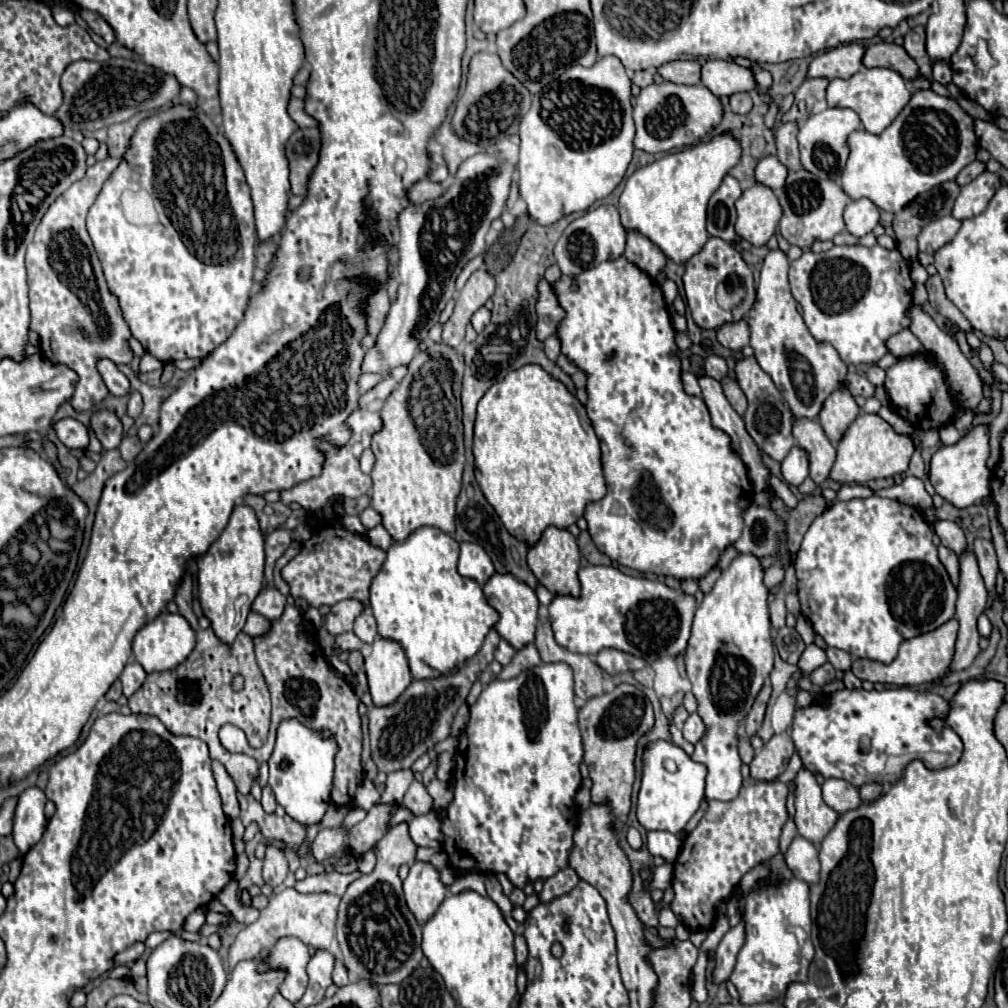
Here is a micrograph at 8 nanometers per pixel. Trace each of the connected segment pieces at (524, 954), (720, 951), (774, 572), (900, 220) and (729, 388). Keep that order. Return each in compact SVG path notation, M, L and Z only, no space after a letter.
M516 935L516 963L520 967L524 967L528 959L528 947L526 947L526 939L522 935Z
M738 923L736 927L732 927L724 935L724 939L720 941L720 945L716 949L714 971L712 971L712 981L716 985L724 983L730 977L730 973L732 973L732 969L736 965L736 955L740 951L742 943L744 943L744 923Z
M778 563L776 565L770 565L768 569L764 569L764 585L768 589L778 587L782 583L782 579L784 579L784 569Z
M948 181L934 187L928 193L922 193L912 203L908 203L900 213L896 213L892 221L894 239L898 243L900 253L908 261L914 261L918 255L916 237L920 235L920 231L930 221L950 215L958 193L960 193L960 185L956 185L956 181Z
M724 377L722 379L722 389L724 389L724 395L728 397L730 405L736 409L736 413L738 415L744 415L744 411L746 411L746 397L744 397L740 385L734 379Z

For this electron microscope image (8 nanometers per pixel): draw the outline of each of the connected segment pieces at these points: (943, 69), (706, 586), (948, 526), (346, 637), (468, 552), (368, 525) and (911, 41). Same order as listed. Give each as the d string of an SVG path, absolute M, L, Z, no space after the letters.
M934 61L932 63L932 77L936 81L940 81L942 85L948 85L952 81L952 71L950 65L946 61Z
M714 567L706 577L702 577L702 579L698 581L700 591L702 591L702 593L710 593L710 589L712 589L712 585L716 583L716 577L720 577L720 573L722 573L722 569L720 569L720 567Z
M938 519L938 521L934 523L934 531L936 531L936 535L940 537L942 545L950 547L956 555L960 555L960 553L968 547L962 529L960 529L956 523L952 523L952 521L940 521L940 519Z
M352 631L338 635L338 637L336 637L336 645L338 645L340 649L344 649L344 651L346 651L346 649L352 651L352 649L362 649L362 647L364 647L364 643L362 643Z
M462 543L460 545L460 559L458 559L458 573L478 583L486 583L494 575L494 565L488 553L484 553L482 545L476 543Z
M366 507L366 509L360 513L360 521L362 521L364 529L370 531L372 527L376 527L376 525L382 523L382 517L380 517L380 513L376 513L372 507Z
M918 25L914 29L910 29L906 35L904 35L904 49L908 51L908 55L912 59L922 59L926 55L926 33L924 33L924 27Z

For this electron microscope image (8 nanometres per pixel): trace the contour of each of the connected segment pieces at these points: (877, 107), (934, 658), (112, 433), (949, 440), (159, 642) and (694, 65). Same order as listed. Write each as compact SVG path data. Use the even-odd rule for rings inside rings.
M862 67L856 75L850 79L832 79L826 89L828 107L848 107L860 115L860 121L866 131L870 133L882 133L904 109L904 105L910 101L912 93L906 85L906 81L892 69L868 69Z
M952 617L952 621L946 621L940 625L940 629L934 629L932 633L922 633L920 637L912 637L908 641L902 641L898 657L892 663L880 663L872 659L856 659L852 661L852 673L858 679L868 679L872 683L890 683L890 685L924 685L938 677L948 675L948 665L954 655L954 643L958 633L958 621Z
M96 409L90 417L90 429L106 451L116 449L122 441L122 421L110 409Z
M948 423L948 425L940 427L940 439L942 439L944 445L952 445L952 443L956 443L960 439L960 433L952 423Z
M162 611L154 621L144 625L136 633L132 649L134 649L136 661L144 667L144 671L154 673L154 671L168 671L168 669L174 669L176 665L180 665L190 655L194 645L196 645L196 633L190 627L190 623L180 613Z
M670 61L658 69L658 73L672 83L696 85L700 83L700 63L698 61Z

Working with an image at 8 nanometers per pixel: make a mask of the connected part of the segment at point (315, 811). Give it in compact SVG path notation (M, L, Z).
M296 717L280 721L276 731L276 745L268 759L270 787L276 801L286 809L286 815L290 815L302 827L318 825L332 803L330 793L336 753L338 745L334 737L324 737L322 731L308 729L302 721L296 721Z

